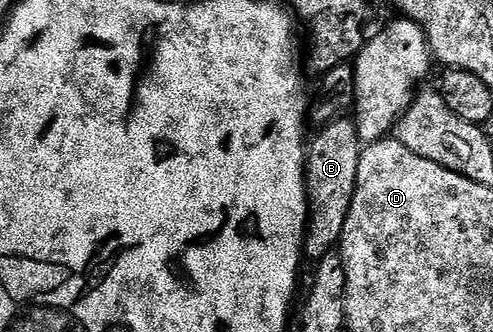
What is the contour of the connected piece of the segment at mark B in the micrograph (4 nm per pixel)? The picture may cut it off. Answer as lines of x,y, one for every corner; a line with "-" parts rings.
338,117
327,126
320,126
315,140
310,140
305,151
307,177
307,238
305,255
311,261
325,257
336,250
343,236
345,221
353,205
353,193
357,189
357,169
361,165
364,144
359,142
359,131
354,118

